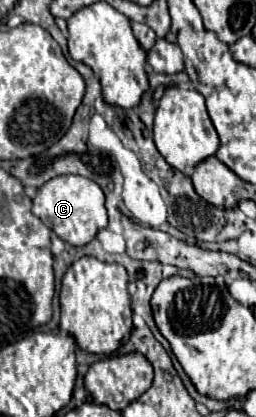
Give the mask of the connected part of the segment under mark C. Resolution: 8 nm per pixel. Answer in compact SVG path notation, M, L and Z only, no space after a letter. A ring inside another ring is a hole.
M61 175L47 181L33 199L33 213L63 241L73 247L83 247L91 243L101 229L107 227L107 209L103 189L81 175Z

